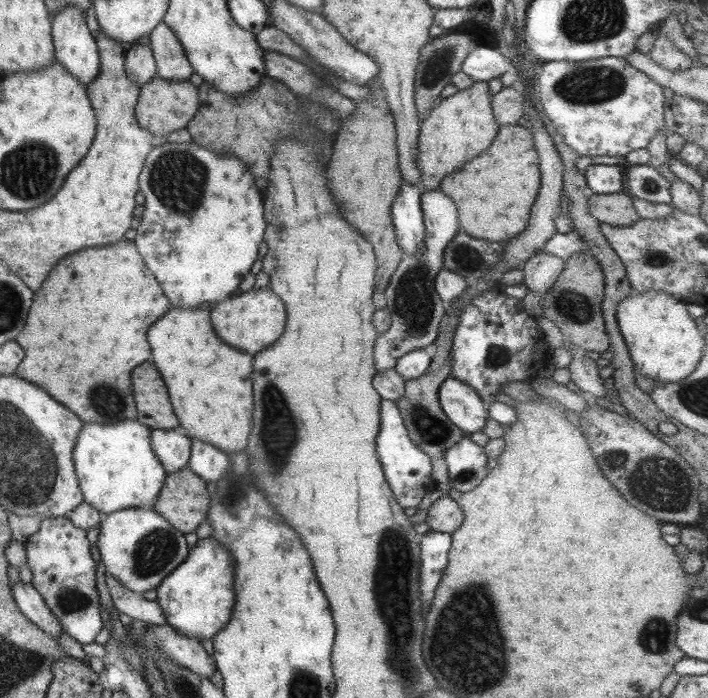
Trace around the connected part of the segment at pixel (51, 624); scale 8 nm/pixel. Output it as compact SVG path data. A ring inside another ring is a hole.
M21 581L11 582L11 597L15 601L15 606L20 610L20 613L33 622L39 630L45 631L51 638L57 639L57 635L62 631L57 617L49 611L47 605L43 602L41 595L31 586Z

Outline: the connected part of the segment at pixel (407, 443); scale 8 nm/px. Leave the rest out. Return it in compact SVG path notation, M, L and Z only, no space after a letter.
M380 399L379 402L379 432L375 436L375 454L393 494L393 499L401 508L415 508L427 492L436 489L431 478L431 461L409 440L407 429L403 426L403 419L399 409L391 400Z

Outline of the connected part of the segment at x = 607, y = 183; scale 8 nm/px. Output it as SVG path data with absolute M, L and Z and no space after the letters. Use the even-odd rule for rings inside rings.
M591 164L582 175L592 194L619 193L622 190L620 165Z

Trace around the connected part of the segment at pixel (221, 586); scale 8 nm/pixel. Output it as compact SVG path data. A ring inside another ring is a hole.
M207 537L198 539L195 545L188 549L185 560L167 574L155 588L157 604L163 611L166 623L171 625L183 637L197 639L213 638L213 635L223 629L233 600L233 557L219 541Z

